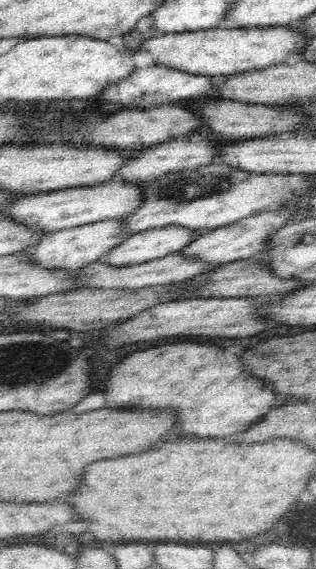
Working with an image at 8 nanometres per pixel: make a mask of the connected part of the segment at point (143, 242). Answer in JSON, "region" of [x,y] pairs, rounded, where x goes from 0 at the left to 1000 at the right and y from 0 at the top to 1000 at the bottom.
{"region":[[[566,395],[462,404],[415,411],[396,425],[364,432],[339,446],[339,453],[326,453],[326,460],[339,459],[339,466],[380,469],[497,457],[538,446],[566,445],[623,417],[614,402]]]}

